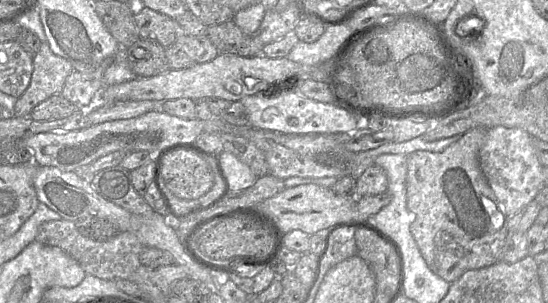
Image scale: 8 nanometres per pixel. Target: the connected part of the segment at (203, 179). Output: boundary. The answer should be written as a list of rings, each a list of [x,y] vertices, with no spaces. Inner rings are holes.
[[[177,149],[161,162],[160,180],[177,198],[194,200],[205,195],[215,184],[214,170],[194,152]]]

